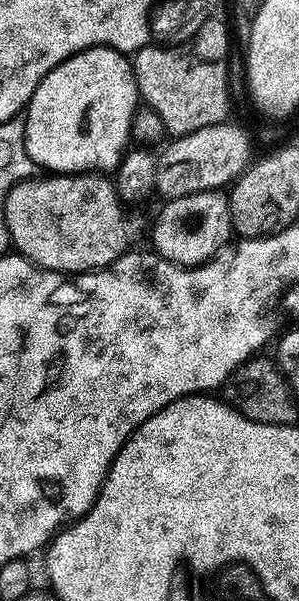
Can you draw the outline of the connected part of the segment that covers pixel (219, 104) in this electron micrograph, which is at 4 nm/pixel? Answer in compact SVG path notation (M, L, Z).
M209 18L183 42L176 42L180 44L173 48L145 46L131 57L140 100L162 118L169 137L185 136L229 119L228 28L216 19Z

